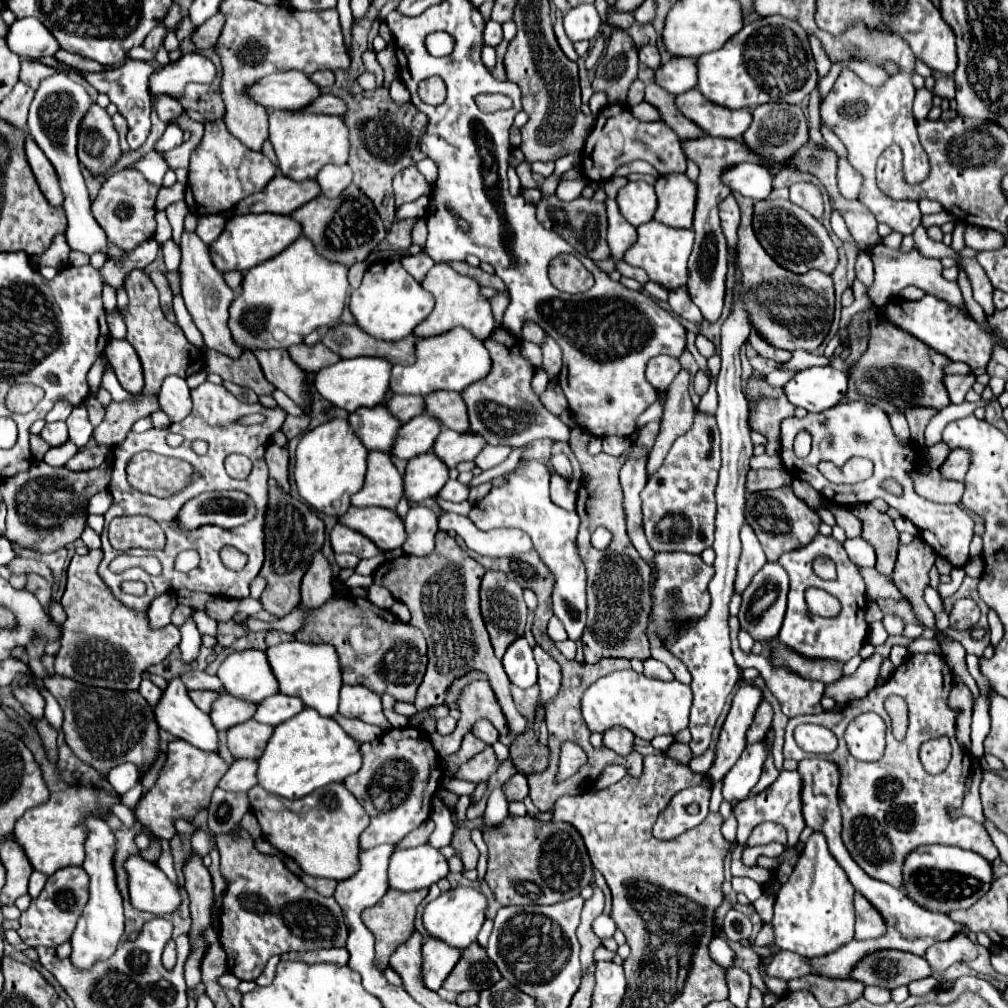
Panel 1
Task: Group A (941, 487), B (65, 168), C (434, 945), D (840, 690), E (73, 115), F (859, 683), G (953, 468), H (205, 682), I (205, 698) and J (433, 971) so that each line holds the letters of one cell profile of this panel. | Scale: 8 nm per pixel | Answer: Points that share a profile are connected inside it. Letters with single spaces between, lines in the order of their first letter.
A
B E
C J
D F
G
H
I

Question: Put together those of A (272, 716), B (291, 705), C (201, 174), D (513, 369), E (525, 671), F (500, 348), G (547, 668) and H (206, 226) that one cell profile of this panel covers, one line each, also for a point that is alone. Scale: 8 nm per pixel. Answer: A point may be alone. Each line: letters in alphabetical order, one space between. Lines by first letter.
A B
C
D F
E
G
H

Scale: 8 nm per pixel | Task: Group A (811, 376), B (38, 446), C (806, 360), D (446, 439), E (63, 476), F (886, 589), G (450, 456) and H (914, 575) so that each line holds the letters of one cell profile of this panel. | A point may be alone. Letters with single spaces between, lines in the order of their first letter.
A
B
C
D G
E
F
H

